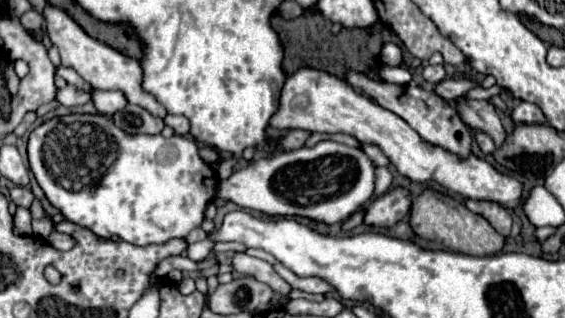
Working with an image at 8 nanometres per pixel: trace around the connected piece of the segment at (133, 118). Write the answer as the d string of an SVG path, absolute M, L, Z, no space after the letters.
M127 105L125 109L117 111L113 115L113 121L127 133L161 133L165 127L163 119L137 105Z

